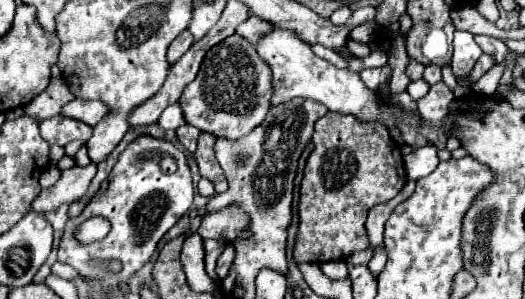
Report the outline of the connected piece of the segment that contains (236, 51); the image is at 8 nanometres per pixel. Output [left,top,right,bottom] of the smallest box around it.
[179,33,271,139]

